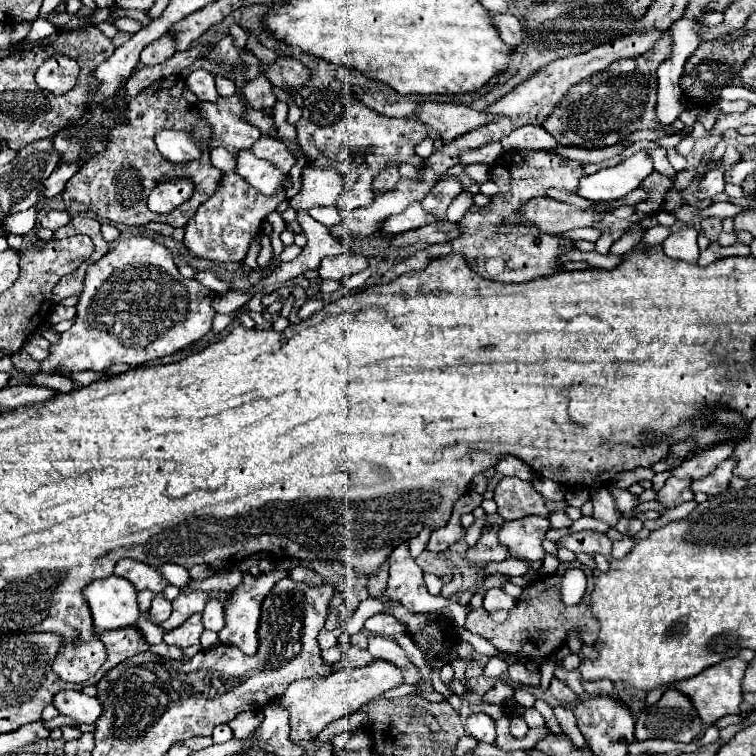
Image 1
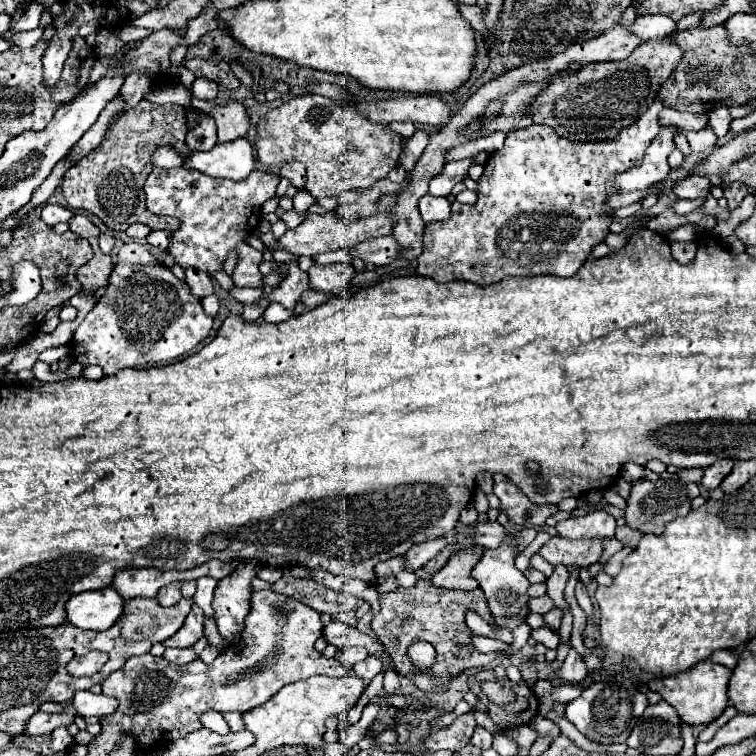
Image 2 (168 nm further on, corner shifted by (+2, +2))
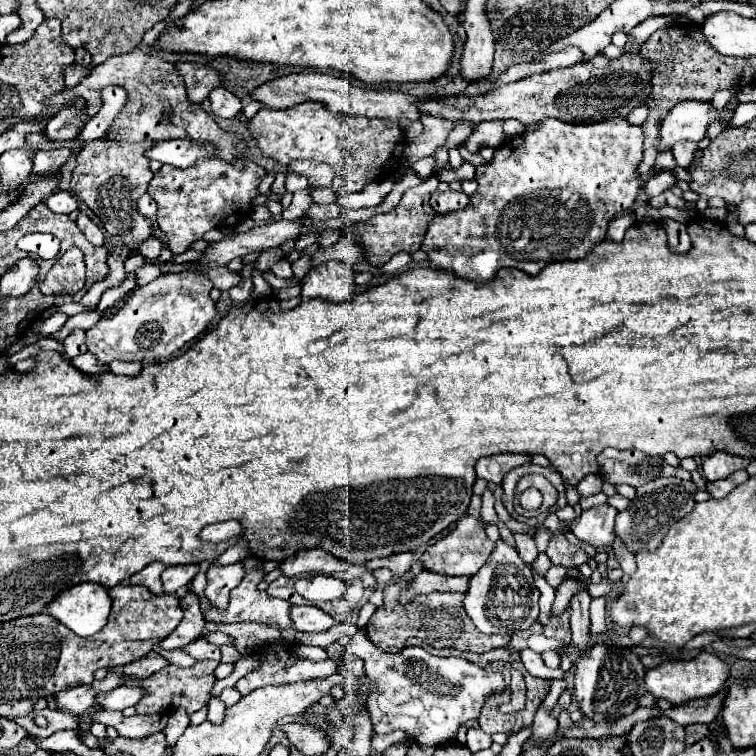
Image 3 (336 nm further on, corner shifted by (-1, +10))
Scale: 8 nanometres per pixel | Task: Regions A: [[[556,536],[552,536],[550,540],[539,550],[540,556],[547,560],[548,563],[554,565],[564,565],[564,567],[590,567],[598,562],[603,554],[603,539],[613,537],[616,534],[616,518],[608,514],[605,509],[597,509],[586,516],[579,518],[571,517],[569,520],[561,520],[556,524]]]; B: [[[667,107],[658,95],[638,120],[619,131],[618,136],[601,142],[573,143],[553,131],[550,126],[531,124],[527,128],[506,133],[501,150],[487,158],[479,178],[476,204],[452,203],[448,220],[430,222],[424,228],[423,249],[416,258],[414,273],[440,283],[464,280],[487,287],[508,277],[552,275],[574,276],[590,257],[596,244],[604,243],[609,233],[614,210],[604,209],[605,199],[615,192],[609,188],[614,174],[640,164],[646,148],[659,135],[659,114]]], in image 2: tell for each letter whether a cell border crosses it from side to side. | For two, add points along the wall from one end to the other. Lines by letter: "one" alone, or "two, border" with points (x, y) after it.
A: two, border (558, 535), (572, 538), (598, 537), (602, 539)
B: one

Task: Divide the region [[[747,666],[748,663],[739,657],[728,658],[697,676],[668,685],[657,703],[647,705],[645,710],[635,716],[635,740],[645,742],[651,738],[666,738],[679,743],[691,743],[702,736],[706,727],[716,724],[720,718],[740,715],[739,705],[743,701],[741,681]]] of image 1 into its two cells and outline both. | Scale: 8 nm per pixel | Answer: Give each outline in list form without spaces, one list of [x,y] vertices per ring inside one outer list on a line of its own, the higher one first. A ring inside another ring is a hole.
[[[739,657],[728,658],[715,666],[710,666],[709,669],[703,670],[697,676],[680,680],[677,683],[668,685],[667,688],[678,690],[678,692],[684,694],[684,697],[689,698],[705,728],[711,727],[720,718],[724,718],[724,716],[741,714],[739,708],[739,705],[743,701],[741,681],[745,675],[747,666],[748,663]]]
[[[666,688],[661,699],[647,705],[635,719],[634,737],[637,742],[666,738],[691,743],[699,739],[706,729],[689,698],[672,688]]]

